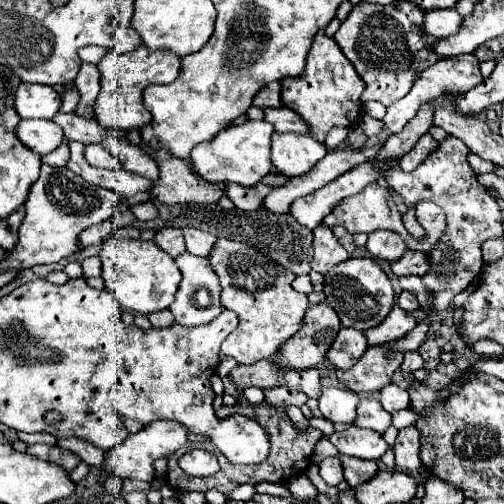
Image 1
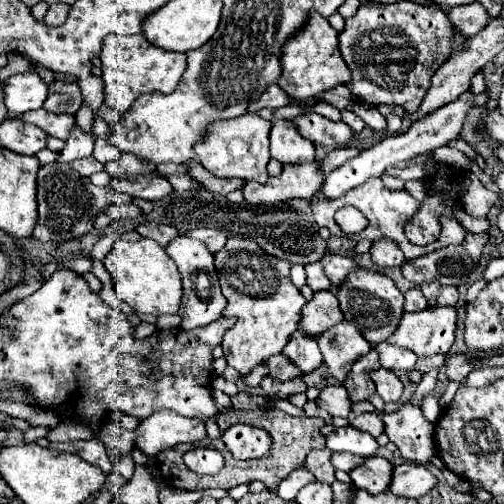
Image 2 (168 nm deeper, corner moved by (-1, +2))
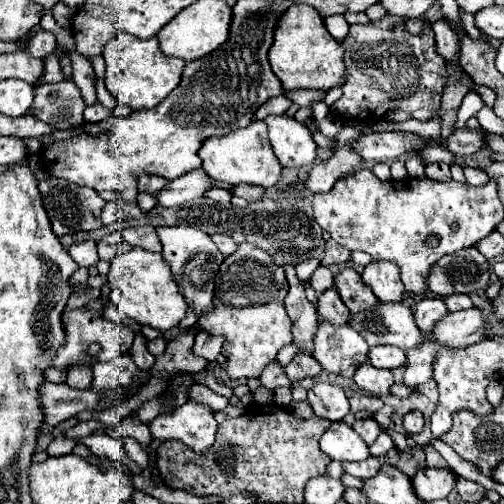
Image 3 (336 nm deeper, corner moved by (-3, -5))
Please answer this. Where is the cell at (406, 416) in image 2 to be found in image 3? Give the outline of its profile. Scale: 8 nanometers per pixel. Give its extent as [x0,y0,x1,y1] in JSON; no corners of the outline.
[402,410,424,436]

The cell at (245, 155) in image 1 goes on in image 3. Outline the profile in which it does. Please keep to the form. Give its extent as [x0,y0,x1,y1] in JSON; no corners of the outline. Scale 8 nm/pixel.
[200,122,282,188]

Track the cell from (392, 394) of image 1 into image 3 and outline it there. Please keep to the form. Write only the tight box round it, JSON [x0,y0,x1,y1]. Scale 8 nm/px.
[352,362,394,396]

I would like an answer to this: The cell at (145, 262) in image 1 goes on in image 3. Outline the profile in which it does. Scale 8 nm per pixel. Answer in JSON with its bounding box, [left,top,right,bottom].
[108,246,186,330]

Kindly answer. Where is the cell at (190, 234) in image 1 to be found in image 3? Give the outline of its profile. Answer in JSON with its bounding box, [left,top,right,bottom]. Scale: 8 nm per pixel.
[210,234,236,256]

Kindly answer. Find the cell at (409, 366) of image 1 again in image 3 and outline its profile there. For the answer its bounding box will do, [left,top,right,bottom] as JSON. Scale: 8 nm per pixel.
[368,346,406,370]

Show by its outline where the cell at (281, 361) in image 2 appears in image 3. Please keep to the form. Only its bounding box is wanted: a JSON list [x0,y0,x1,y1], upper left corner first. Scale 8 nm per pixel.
[284,354,320,382]

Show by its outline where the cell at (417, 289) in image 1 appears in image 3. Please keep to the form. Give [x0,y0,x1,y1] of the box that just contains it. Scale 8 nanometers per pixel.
[442,294,472,312]

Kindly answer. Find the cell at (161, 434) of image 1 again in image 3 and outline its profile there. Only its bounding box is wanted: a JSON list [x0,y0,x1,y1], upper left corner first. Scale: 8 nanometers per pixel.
[150,402,216,454]

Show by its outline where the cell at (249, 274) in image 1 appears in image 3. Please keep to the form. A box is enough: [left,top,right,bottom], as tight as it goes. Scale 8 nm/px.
[198,244,292,380]

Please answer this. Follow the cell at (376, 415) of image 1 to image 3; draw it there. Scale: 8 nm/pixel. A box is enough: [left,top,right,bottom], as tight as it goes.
[352,420,380,446]

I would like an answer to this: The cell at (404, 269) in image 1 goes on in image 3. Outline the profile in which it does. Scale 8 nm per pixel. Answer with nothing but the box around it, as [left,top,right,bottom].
[426,248,488,296]

